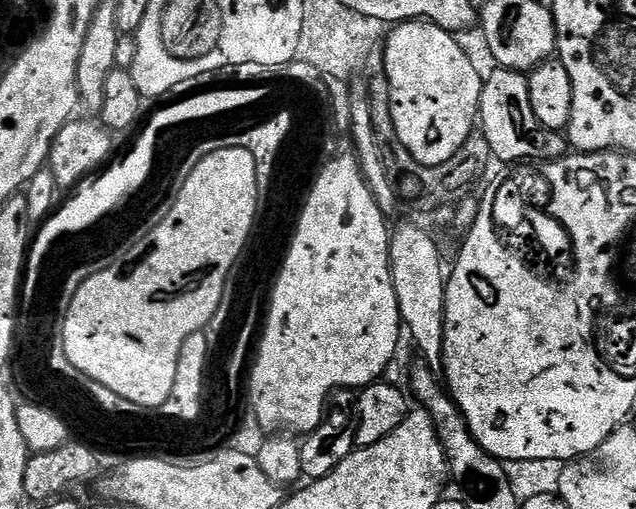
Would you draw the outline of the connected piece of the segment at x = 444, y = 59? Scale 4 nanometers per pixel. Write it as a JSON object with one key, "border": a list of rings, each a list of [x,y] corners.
{"border":[[[426,20],[400,22],[392,30],[395,31],[392,34],[390,31],[385,38],[384,62],[391,85],[391,110],[397,136],[420,164],[444,164],[465,144],[471,131],[476,129],[483,80],[477,76],[472,61],[461,50],[454,33],[442,30],[440,26],[434,26]]]}

